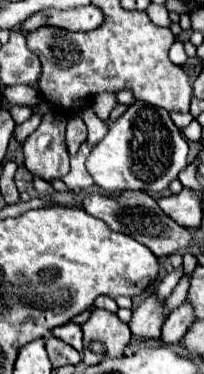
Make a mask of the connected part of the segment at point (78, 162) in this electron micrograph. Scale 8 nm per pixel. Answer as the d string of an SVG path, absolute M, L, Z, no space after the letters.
M85 141L81 144L79 151L71 158L71 170L63 176L63 182L69 192L85 190L93 186L93 178L89 178L89 172L85 170L85 162L91 151L91 147Z

